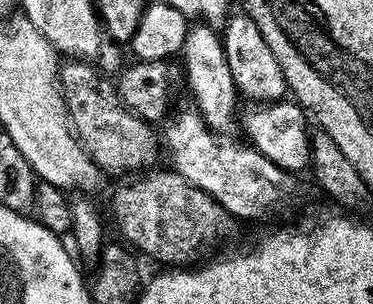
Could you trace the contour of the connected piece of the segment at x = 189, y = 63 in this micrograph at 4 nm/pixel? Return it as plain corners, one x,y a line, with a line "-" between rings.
189,26
188,36
184,42
182,58
184,58
184,71
188,74
188,83
197,95
195,108
204,124
213,134
232,135
240,129
240,115
236,109
240,101
236,90
236,83
230,73
230,65
226,61
224,40
211,26

